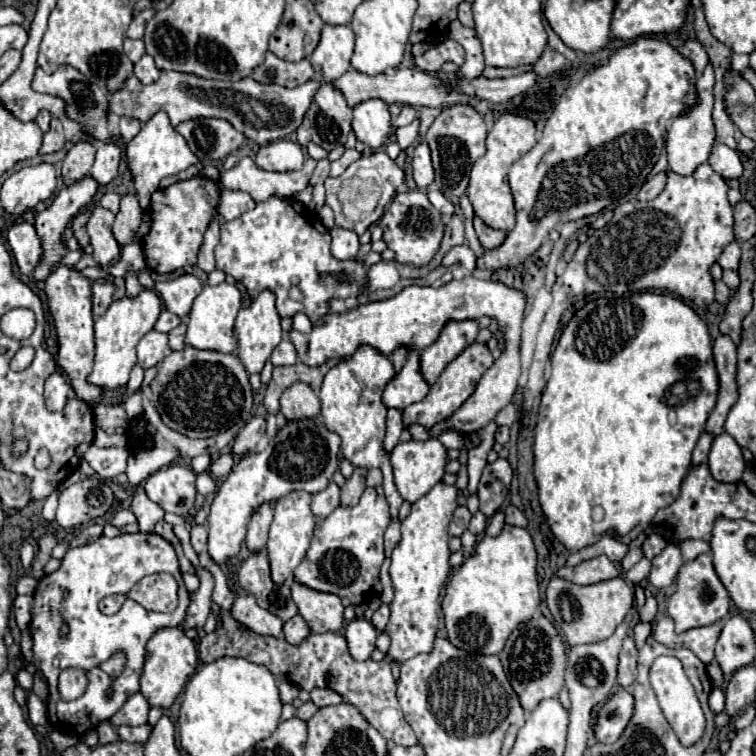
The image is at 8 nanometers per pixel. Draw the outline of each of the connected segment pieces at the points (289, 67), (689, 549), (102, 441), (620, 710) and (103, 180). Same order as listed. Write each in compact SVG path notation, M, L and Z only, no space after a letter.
M268 51L264 63L258 65L250 77L258 83L276 83L276 85L290 89L290 87L310 81L314 77L314 69L308 59L290 63L290 61L284 61Z
M694 539L692 541L680 541L678 547L680 547L686 561L692 561L702 553L710 553L710 545L706 541L694 541Z
M100 429L96 431L94 445L98 445L98 447L124 447L124 449L130 447L124 433L122 433L122 435L106 435L106 433L100 431Z
M626 689L616 691L612 699L598 713L598 725L594 729L596 739L600 743L618 741L618 737L630 723L632 713L634 713L634 697Z
M98 141L92 177L100 185L106 185L116 177L118 165L120 165L120 147L114 141Z

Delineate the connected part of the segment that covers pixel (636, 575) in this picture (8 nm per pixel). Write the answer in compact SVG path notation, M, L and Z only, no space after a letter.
M642 559L642 561L638 561L638 563L626 573L626 577L628 577L634 585L638 585L638 583L642 583L642 581L648 577L648 573L650 573L650 561L648 561L648 559Z

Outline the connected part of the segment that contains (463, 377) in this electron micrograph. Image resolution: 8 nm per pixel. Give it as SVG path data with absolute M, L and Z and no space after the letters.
M474 341L472 345L468 345L454 361L448 363L448 367L442 371L438 381L432 385L430 393L422 401L412 403L410 407L404 409L404 425L408 427L410 423L420 423L420 425L424 425L428 429L428 427L436 425L436 421L442 421L444 417L454 413L472 395L476 383L486 373L486 369L492 367L492 363L494 363L494 357L492 357L492 353L490 353L486 343Z

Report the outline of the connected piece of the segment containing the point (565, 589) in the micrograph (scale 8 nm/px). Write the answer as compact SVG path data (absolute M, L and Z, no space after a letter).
M554 575L546 587L546 603L566 643L582 645L604 641L614 633L614 629L626 619L628 611L634 605L634 591L622 577L614 577L592 585L576 585L568 579Z

